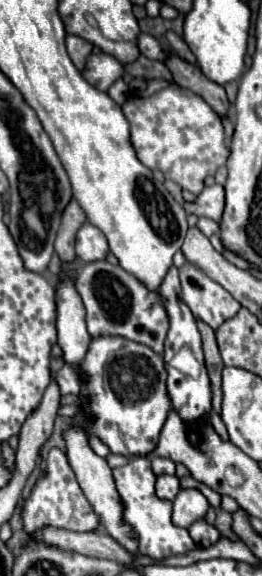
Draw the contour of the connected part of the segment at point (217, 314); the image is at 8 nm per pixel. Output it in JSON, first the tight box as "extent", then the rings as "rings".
{"extent":[180,264,240,330],"rings":[[[184,264],[180,268],[182,300],[190,306],[196,318],[202,318],[214,330],[228,318],[236,316],[240,304],[212,278],[208,278],[200,268]]]}

